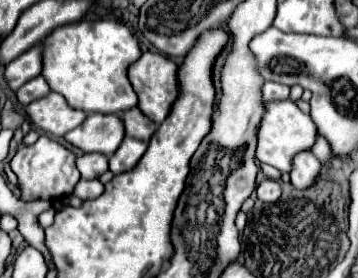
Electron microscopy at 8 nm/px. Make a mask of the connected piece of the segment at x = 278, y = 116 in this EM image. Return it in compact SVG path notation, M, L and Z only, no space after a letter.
M291 100L283 102L267 102L267 112L263 116L263 124L259 126L259 146L257 146L257 160L269 166L279 168L281 172L293 170L293 158L299 152L311 150L315 140L319 136L319 130L309 114L301 112L299 106Z

